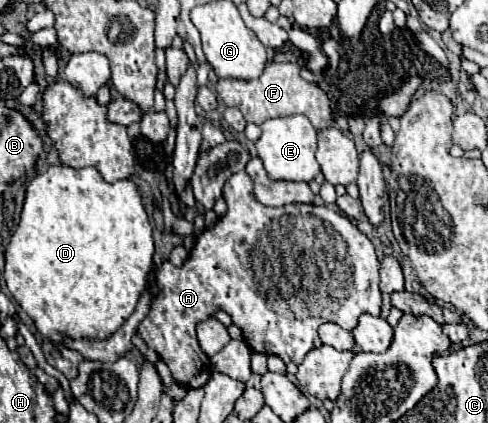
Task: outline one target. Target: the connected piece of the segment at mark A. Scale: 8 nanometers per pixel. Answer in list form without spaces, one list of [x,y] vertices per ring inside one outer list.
[[[245,170],[233,174],[225,182],[223,198],[227,202],[227,216],[223,216],[213,230],[205,230],[197,238],[187,262],[181,268],[175,268],[171,262],[161,264],[161,272],[157,272],[161,296],[151,304],[151,312],[137,328],[137,334],[149,348],[157,350],[183,388],[201,388],[211,376],[207,366],[209,358],[201,355],[196,327],[215,310],[223,310],[231,316],[251,350],[267,356],[275,354],[285,364],[299,364],[309,350],[321,346],[317,334],[321,324],[333,322],[345,330],[353,330],[363,312],[379,316],[379,260],[371,240],[347,216],[333,208],[313,204],[287,204],[281,208],[263,206],[255,200],[253,180]]]

